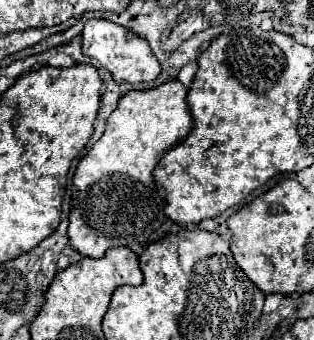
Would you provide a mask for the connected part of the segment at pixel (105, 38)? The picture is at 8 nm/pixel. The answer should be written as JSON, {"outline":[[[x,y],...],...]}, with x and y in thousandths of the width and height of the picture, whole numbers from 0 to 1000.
{"outline":[[[283,59],[264,82],[264,159],[309,171],[341,200],[373,247],[385,241],[481,241],[506,224],[513,194],[475,141],[475,124],[443,100],[354,65],[354,59]]]}

